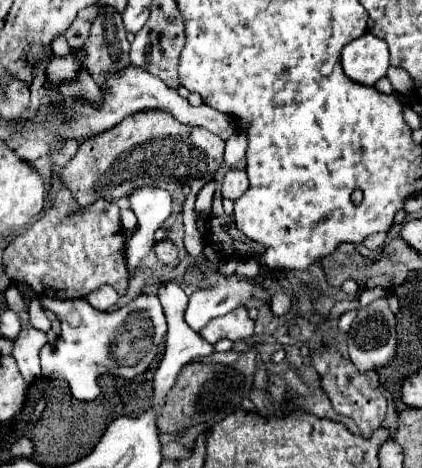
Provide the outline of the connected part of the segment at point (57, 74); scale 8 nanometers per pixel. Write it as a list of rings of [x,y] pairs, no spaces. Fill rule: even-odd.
[[[77,49],[75,57],[65,57],[65,59],[59,59],[59,57],[53,57],[47,65],[47,79],[57,87],[59,81],[65,81],[65,79],[73,79],[77,75],[77,69],[83,67],[83,61],[81,61],[81,49]]]

